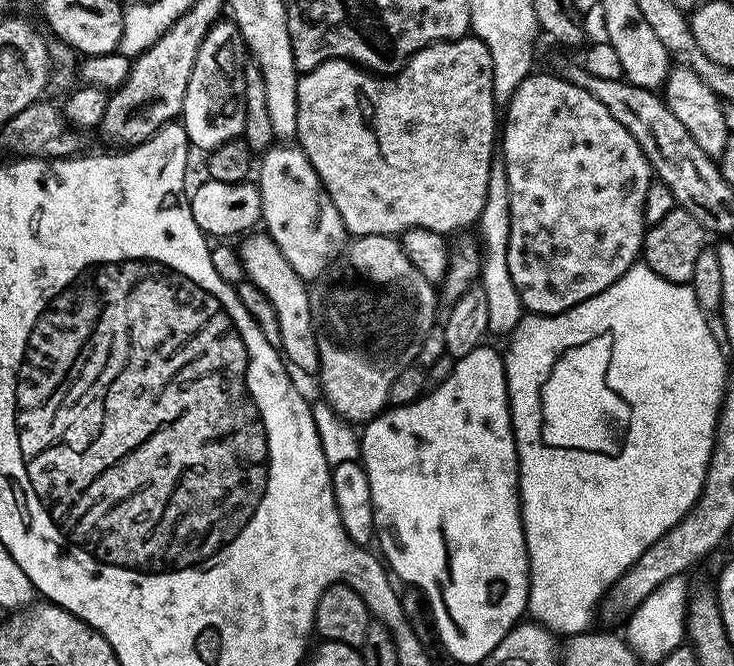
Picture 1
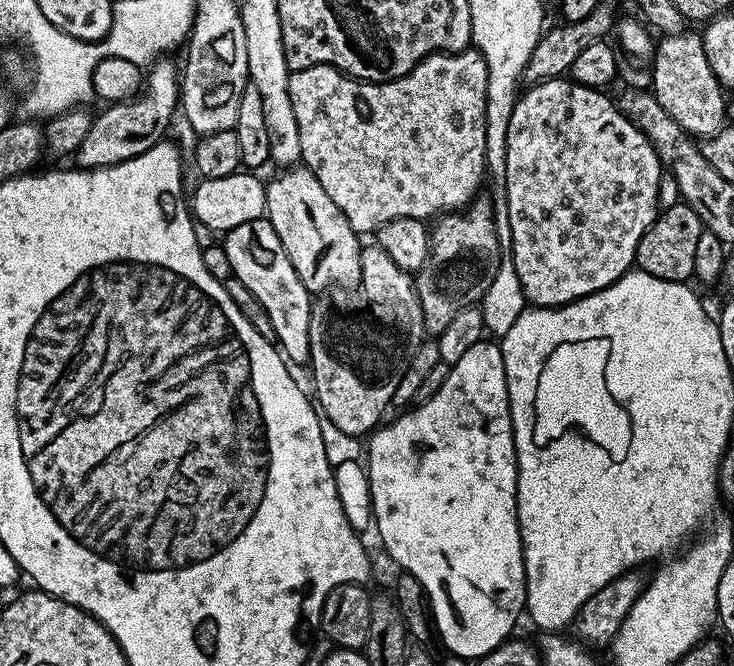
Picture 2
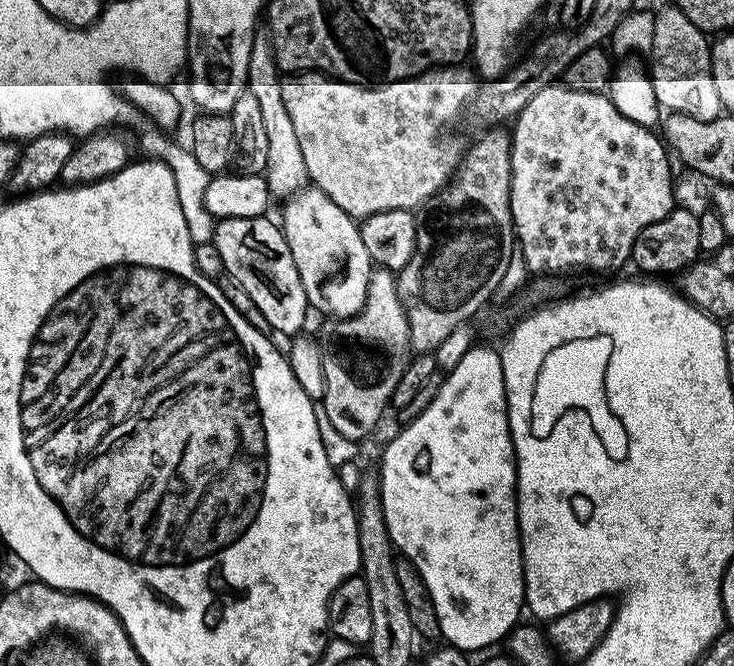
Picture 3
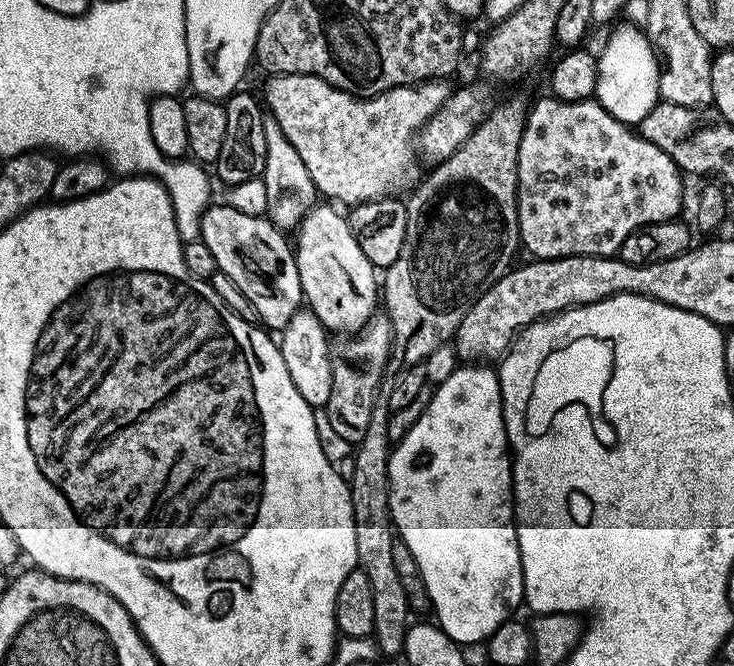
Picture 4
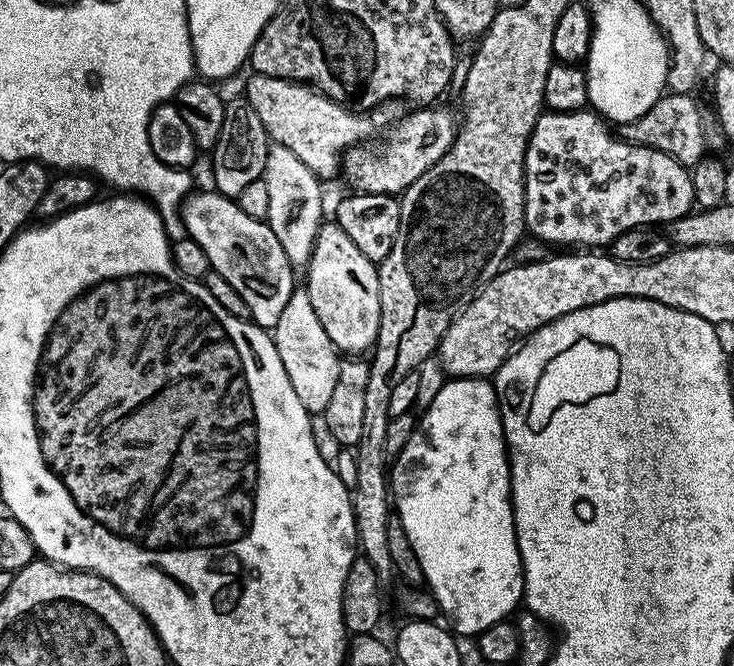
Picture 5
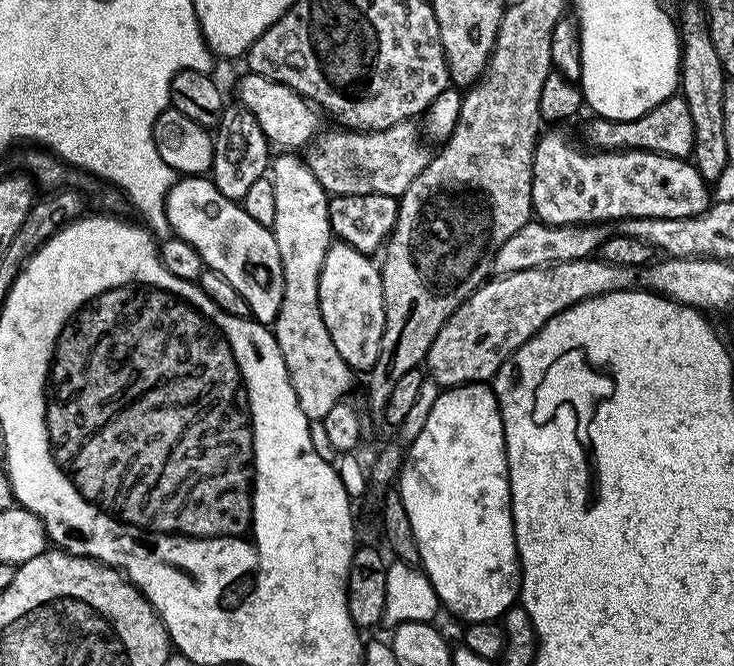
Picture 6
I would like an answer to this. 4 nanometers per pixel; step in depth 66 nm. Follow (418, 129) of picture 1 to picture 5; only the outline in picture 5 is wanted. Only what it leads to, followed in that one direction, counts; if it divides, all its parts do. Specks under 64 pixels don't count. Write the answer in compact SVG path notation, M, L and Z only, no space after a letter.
M259 74L249 77L246 98L250 106L254 106L258 118L262 118L269 141L294 150L318 178L332 176L335 172L337 175L342 168L342 157L349 148L371 141L377 135L376 128L387 129L398 116L392 106L373 108L370 114L364 110L349 110L317 92L311 84L300 84L297 80Z

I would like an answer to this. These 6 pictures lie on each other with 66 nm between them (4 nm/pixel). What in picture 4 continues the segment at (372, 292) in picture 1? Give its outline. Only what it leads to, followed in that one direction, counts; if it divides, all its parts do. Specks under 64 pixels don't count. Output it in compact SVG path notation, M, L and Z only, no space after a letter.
M374 315L359 332L337 335L329 343L328 353L332 385L326 409L330 423L339 437L352 446L358 446L362 438L366 438L366 430L370 427L370 410L374 410L374 402L381 395L380 383L384 380L384 371L390 368L392 323L387 315Z

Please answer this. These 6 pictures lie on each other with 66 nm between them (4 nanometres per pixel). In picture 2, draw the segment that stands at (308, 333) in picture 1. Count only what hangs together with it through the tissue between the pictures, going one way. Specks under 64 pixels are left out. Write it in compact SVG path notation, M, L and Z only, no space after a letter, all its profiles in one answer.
M267 218L242 222L242 226L234 226L234 230L226 233L222 243L226 258L230 258L233 276L239 278L242 286L246 286L246 290L250 290L250 294L254 294L262 306L266 306L266 314L270 314L270 323L274 325L279 351L293 365L307 365L310 350L308 327L314 300L308 288L302 286L272 223Z

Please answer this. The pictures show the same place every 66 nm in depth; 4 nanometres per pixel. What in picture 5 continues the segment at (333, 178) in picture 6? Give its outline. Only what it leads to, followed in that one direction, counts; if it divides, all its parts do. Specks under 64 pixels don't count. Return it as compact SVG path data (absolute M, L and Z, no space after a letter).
M420 106L409 116L397 119L387 129L385 140L373 139L371 142L357 144L349 148L342 157L342 176L353 184L357 193L373 192L396 196L403 194L422 174L426 174L450 150L456 137L457 121L452 121L448 108Z

